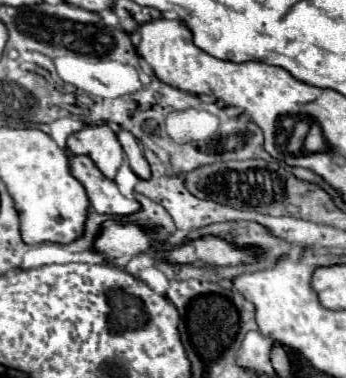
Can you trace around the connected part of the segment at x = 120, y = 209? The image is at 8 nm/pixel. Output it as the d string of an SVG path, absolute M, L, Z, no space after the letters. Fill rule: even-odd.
M70 156L72 174L84 184L90 204L98 214L110 214L110 216L132 216L142 210L138 200L130 200L120 194L118 186L104 178L100 170L96 170L96 164L90 158L84 156Z

